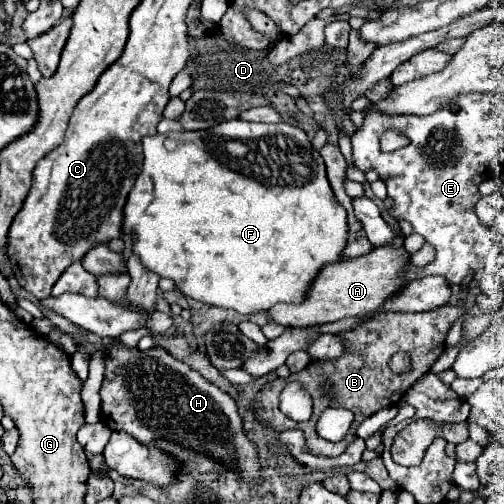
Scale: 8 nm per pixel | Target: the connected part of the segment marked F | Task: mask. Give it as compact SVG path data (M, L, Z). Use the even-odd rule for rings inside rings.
M229 120L203 132L147 136L143 154L143 170L125 204L123 230L133 236L133 252L139 254L143 266L173 280L187 298L245 316L267 312L279 302L301 304L319 270L343 260L347 212L335 202L325 162L299 126ZM227 140L251 142L251 166L241 166L227 156Z

